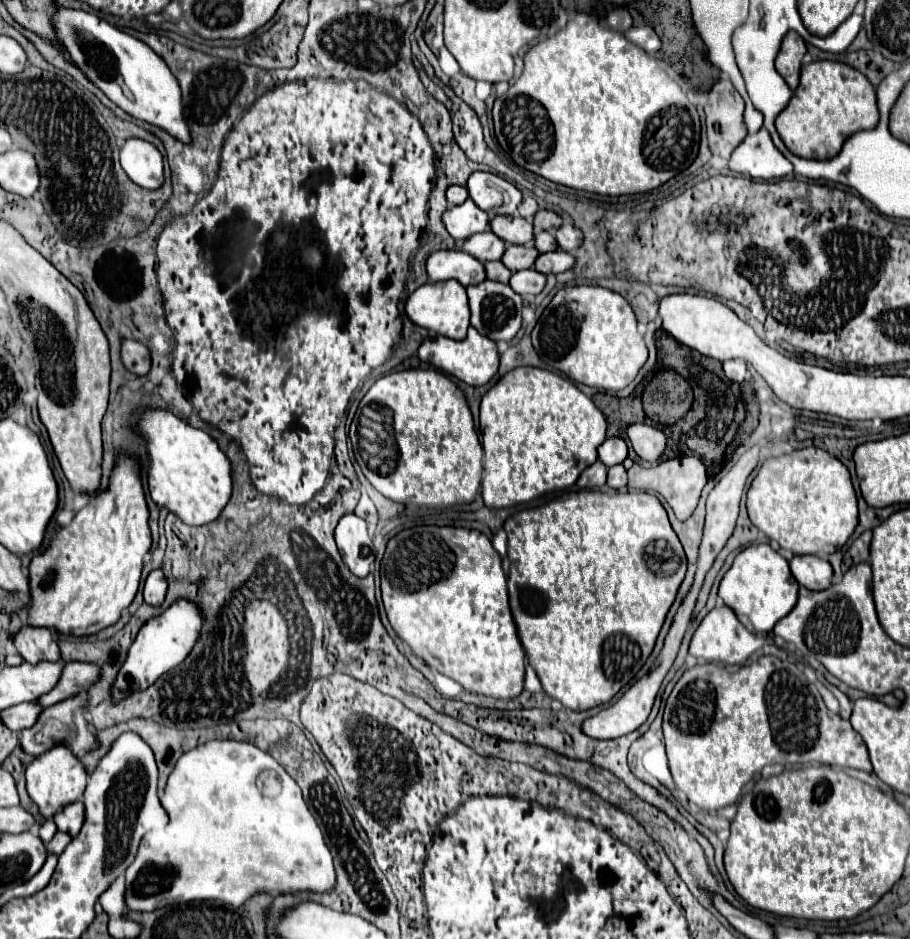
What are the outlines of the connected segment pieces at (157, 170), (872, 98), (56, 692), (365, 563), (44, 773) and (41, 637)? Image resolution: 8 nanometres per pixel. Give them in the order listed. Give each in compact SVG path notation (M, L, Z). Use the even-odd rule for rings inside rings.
M129 139L123 145L121 167L143 189L155 191L163 185L163 157L155 145L143 139Z
M813 61L803 65L801 83L775 125L791 153L805 159L831 159L857 131L875 129L879 123L877 95L871 81L851 65L837 61Z
M69 661L63 669L63 677L59 679L59 685L55 685L55 689L51 689L51 693L47 693L47 697L43 697L43 701L37 701L37 703L41 703L43 707L51 707L69 697L75 697L81 691L85 691L87 685L95 685L99 679L99 673L101 673L101 667L95 663Z
M353 513L341 517L335 529L335 541L351 573L357 577L367 577L371 563L375 561L373 541L367 533L367 523Z
M55 745L53 749L35 757L31 765L27 767L25 775L27 775L27 791L31 799L37 803L45 819L53 819L53 815L59 813L63 805L69 805L71 801L81 799L87 785L87 777L89 777L79 757L73 755L73 751L67 745Z
M23 625L19 629L19 633L15 633L15 637L13 637L13 645L27 663L61 657L51 631L45 627Z

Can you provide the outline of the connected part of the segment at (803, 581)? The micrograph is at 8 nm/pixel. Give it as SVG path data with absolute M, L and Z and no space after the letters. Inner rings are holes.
M795 555L791 559L791 573L799 581L799 585L821 591L831 585L833 577L833 567L827 559L817 557L817 555Z

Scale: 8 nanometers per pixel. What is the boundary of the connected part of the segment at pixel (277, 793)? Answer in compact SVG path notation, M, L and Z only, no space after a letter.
M215 739L183 753L169 775L161 801L169 813L169 823L163 831L143 837L139 853L125 873L127 907L131 911L155 911L163 905L207 899L221 899L227 905L241 907L263 891L269 895L335 891L331 851L301 797L299 785L269 753L253 743Z

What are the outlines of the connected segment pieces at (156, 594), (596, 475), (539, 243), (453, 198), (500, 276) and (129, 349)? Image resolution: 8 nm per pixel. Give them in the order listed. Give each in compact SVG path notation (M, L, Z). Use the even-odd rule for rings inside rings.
M155 569L147 575L145 579L145 587L143 587L143 597L145 603L149 605L161 605L165 599L165 591L167 591L167 581L161 569Z
M595 461L591 467L587 467L582 472L576 482L578 488L595 489L595 487L603 487L605 485L605 477L607 477L607 467L601 461Z
M541 231L541 233L535 233L535 249L539 253L547 253L547 251L555 251L557 245L555 245L555 237L547 231Z
M451 185L451 187L447 189L447 201L449 201L451 205L461 205L467 197L469 197L469 193L467 193L467 189L461 187L461 185Z
M487 261L485 263L485 273L487 273L487 279L499 281L499 283L507 283L509 277L511 277L511 271L507 271L501 261Z
M123 339L121 341L121 361L131 373L137 373L137 375L145 375L151 367L147 347L133 341L133 339Z

